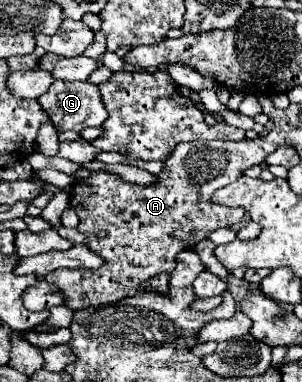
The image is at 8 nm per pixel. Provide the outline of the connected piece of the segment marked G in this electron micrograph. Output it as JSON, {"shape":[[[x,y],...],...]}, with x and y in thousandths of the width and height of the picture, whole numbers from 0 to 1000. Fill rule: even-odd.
{"shape":[[[179,209],[126,262],[192,346],[338,330],[358,309],[344,272],[325,267],[325,225],[298,215]]]}

